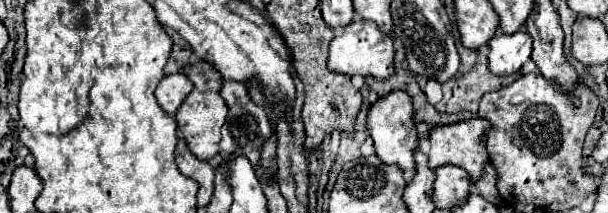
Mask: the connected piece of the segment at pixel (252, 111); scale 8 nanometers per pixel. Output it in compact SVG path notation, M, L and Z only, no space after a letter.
M224 81L222 85L222 97L228 105L228 119L222 125L222 141L220 141L220 155L246 155L250 157L250 161L254 163L254 169L258 171L258 155L262 149L264 139L268 139L272 135L270 123L266 119L266 113L262 111L262 107L256 107L254 103L250 103L250 97L246 95L246 89L242 83L238 81Z

